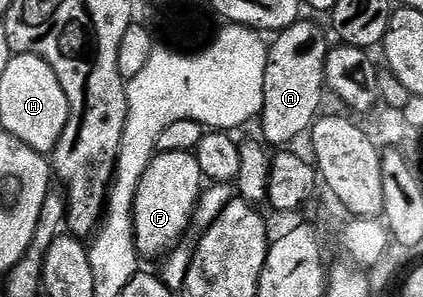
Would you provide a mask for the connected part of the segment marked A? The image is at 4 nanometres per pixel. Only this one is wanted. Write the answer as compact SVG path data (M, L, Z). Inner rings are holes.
M300 18L296 24L284 28L274 37L269 48L265 70L265 102L263 103L262 139L268 145L291 146L299 135L310 133L311 125L320 115L323 92L327 83L328 33L318 28L313 21Z

